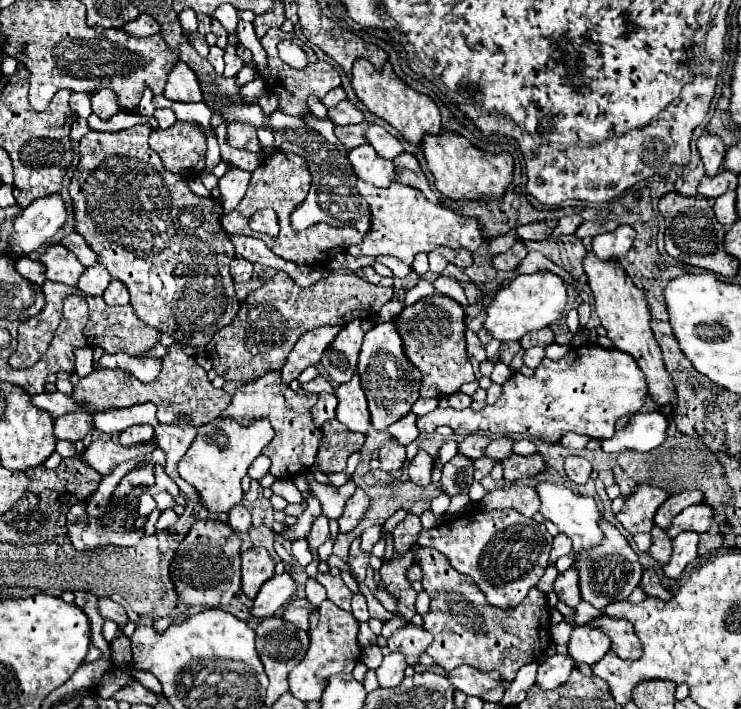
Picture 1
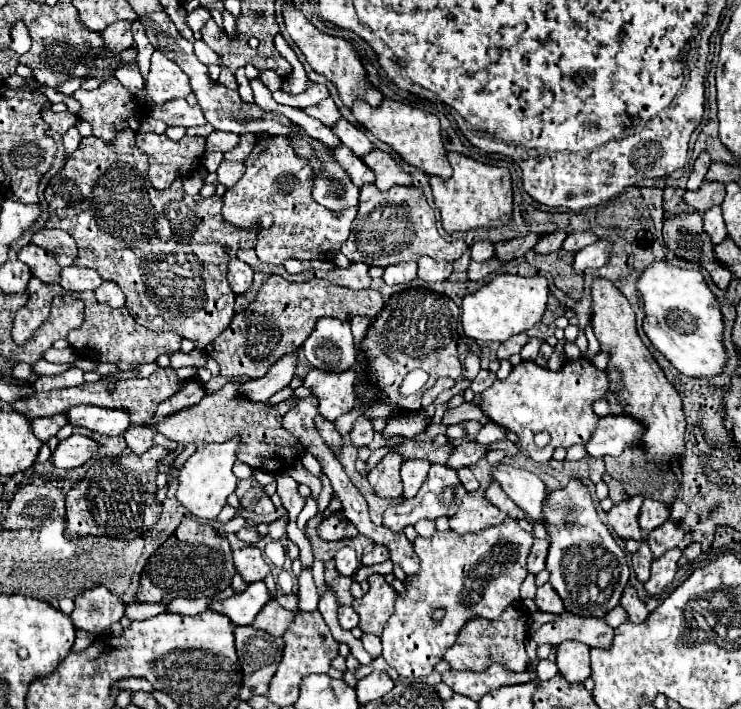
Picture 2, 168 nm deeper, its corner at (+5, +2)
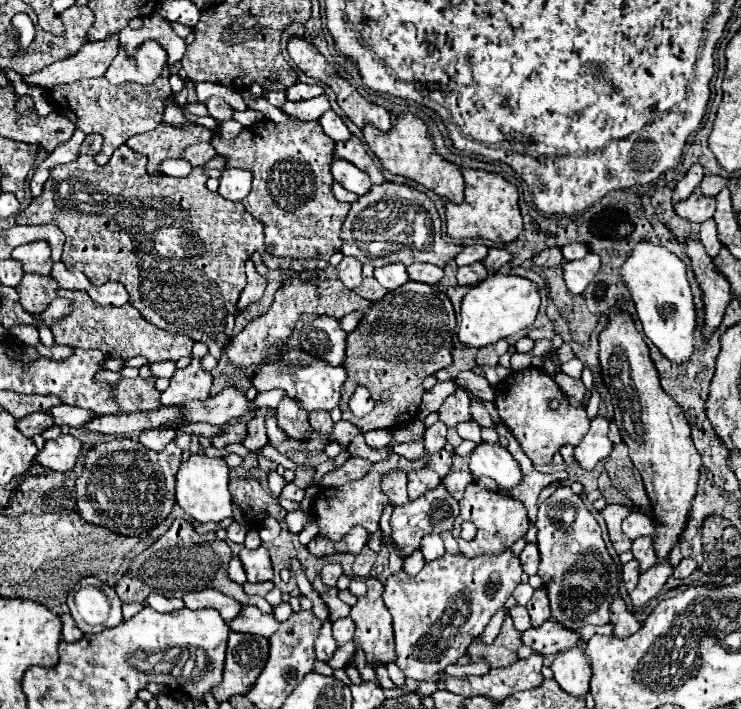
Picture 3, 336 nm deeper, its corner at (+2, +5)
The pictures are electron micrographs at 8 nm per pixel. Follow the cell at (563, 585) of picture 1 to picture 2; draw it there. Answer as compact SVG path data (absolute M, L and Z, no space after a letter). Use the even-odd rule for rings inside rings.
M543 584L537 588L535 606L537 606L537 610L547 612L547 614L563 614L565 612L559 596L553 592L553 588L549 588L549 584Z

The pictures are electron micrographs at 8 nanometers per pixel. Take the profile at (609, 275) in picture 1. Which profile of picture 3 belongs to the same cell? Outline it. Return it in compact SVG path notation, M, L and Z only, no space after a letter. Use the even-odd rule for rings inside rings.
M612 313L608 325L598 335L598 341L602 381L614 405L614 421L630 449L632 463L642 473L644 487L652 501L658 537L654 547L658 561L662 561L668 557L686 525L688 509L696 495L702 457L694 447L684 409L660 385L658 371L650 359L650 349L638 333L634 319L628 313Z

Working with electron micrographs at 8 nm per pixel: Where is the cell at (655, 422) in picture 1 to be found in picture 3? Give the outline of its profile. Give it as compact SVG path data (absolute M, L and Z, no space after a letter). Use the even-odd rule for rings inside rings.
M596 415L592 419L590 431L582 437L580 445L574 447L574 457L582 469L586 471L594 469L598 461L606 459L612 453L612 441L608 437L608 431L610 431L610 419Z

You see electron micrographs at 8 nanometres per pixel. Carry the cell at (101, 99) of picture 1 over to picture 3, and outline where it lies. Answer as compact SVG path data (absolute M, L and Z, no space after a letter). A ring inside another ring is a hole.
M164 69L162 79L154 85L110 85L104 77L98 79L82 79L76 83L64 83L52 87L50 95L54 101L54 109L68 117L78 129L84 133L100 133L104 137L102 151L96 155L96 161L104 165L112 151L116 151L124 141L128 141L130 135L152 131L160 125L162 113L164 113L164 101L168 93L172 93L168 85L170 71Z

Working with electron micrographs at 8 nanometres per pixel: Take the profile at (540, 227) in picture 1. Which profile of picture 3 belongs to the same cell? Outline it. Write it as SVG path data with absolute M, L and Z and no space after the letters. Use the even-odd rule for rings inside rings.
M494 247L488 251L488 257L484 259L484 265L488 269L488 273L496 273L502 265L506 265L508 261L512 261L512 255L506 253L506 249L500 249L500 247Z

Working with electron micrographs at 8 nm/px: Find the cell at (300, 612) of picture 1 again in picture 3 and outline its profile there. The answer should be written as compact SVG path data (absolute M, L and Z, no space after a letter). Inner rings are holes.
M248 605L242 609L242 613L228 623L232 631L240 631L240 633L252 633L252 635L264 635L270 637L272 633L278 631L280 621L276 621L274 613L260 613L260 609Z

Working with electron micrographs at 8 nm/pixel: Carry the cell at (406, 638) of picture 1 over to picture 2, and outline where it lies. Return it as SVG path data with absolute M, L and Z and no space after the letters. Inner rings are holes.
M509 518L505 524L497 524L493 528L487 528L485 532L469 534L469 536L457 536L453 530L449 532L435 532L431 538L417 538L413 548L415 554L421 560L421 568L417 574L407 576L403 580L405 592L397 594L395 600L395 612L385 624L383 630L383 658L385 662L397 670L401 678L425 678L433 672L435 664L443 660L445 652L457 642L457 636L461 628L473 620L473 618L485 618L495 620L501 616L501 612L513 602L519 600L519 586L527 576L527 556L529 556L529 544L533 542L533 534L521 530L519 522ZM435 608L445 610L445 620L435 622L433 612Z

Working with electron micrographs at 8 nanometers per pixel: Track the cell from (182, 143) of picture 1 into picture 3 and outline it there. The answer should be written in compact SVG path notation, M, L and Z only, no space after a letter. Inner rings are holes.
M160 125L154 131L130 137L126 145L138 153L144 153L148 157L148 173L156 175L160 173L160 163L164 159L180 159L186 147L210 139L212 131L202 125L190 125L186 129Z

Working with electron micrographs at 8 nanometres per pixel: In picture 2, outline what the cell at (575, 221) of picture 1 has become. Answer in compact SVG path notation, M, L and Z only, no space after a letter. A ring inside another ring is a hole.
M553 232L553 236L545 236L541 238L535 246L533 246L533 252L537 254L551 254L551 252L559 252L561 246L563 246L563 240L567 238L565 232Z

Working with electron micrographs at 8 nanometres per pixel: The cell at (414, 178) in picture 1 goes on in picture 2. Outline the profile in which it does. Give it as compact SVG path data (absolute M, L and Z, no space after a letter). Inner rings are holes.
M371 150L361 156L365 160L367 168L375 172L375 186L379 190L389 190L393 186L411 186L411 176L399 168L395 160L391 160L389 154L381 150Z

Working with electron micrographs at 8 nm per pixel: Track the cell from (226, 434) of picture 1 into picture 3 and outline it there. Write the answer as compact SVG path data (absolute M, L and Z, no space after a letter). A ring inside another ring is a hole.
M202 453L192 455L186 463L182 463L176 475L176 503L198 523L206 521L222 521L232 517L232 497L228 491L230 469L222 457L208 457Z

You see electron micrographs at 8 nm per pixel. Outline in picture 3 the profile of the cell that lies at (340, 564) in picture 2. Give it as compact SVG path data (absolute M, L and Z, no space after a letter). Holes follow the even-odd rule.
M328 563L328 565L324 565L324 569L320 571L320 575L322 575L322 579L324 579L326 585L334 587L336 581L340 579L340 575L342 575L342 565L340 563Z

